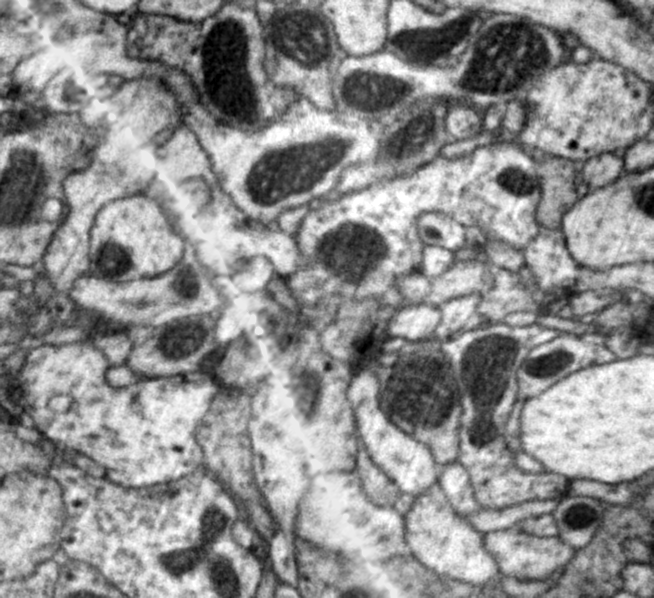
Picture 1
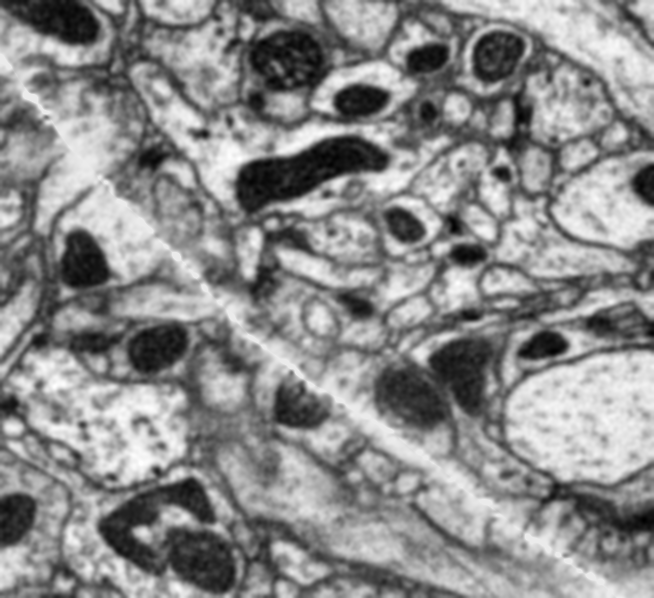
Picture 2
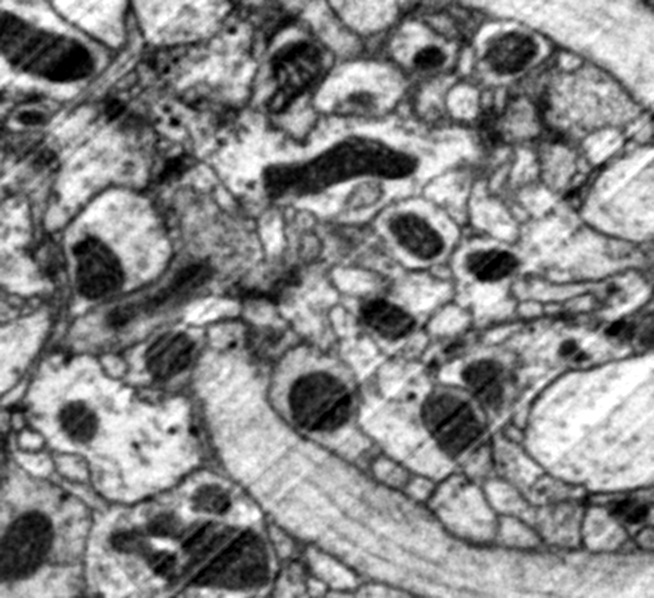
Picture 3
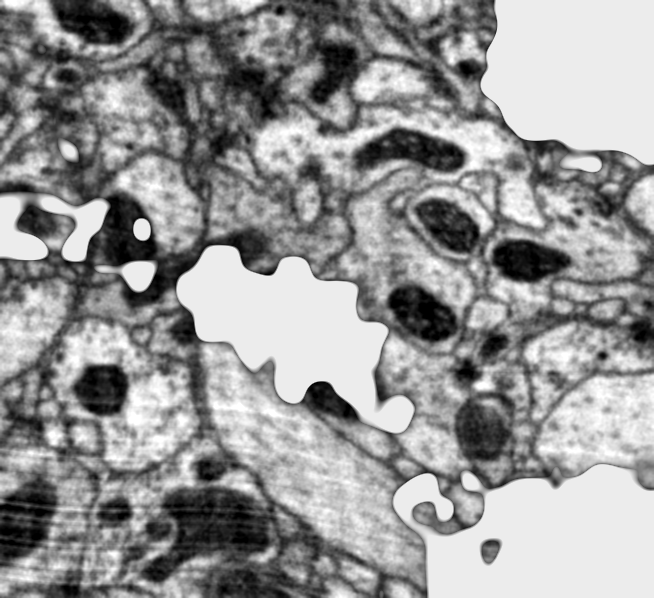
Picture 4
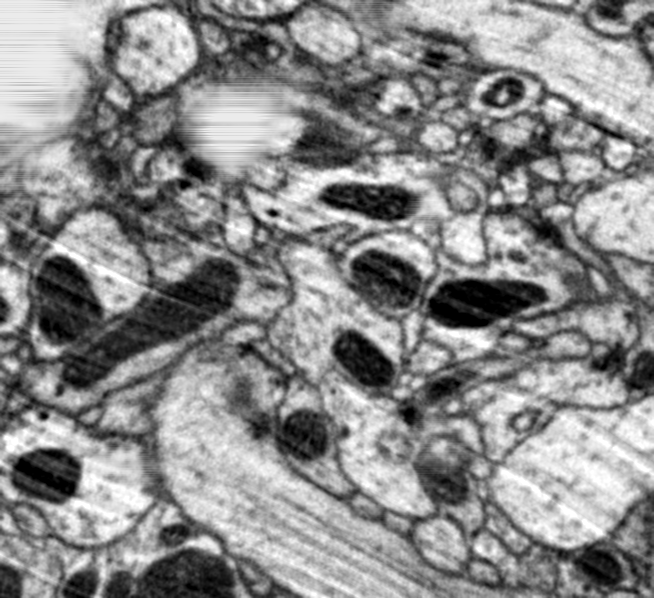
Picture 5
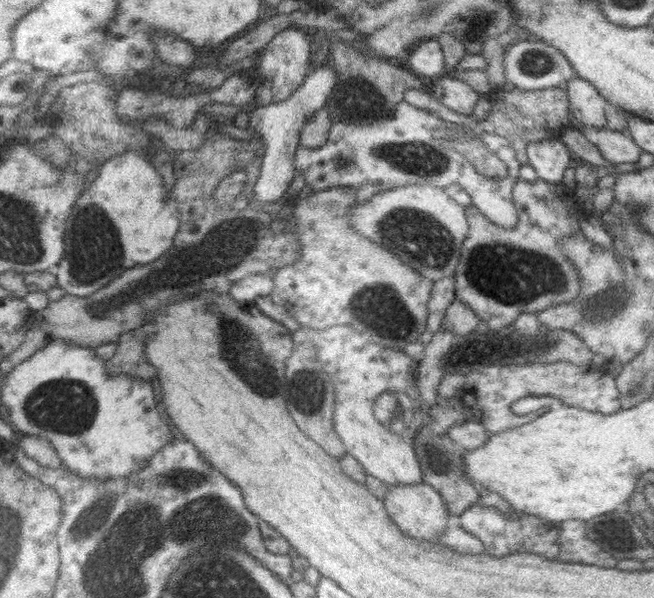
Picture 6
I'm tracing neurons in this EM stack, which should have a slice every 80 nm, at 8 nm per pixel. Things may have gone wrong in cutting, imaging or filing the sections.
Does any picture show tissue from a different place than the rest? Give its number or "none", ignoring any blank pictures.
none

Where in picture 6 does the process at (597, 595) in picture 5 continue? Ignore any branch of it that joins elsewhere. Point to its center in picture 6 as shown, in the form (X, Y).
(575, 547)

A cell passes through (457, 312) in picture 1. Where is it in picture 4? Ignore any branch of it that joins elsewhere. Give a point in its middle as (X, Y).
(588, 241)

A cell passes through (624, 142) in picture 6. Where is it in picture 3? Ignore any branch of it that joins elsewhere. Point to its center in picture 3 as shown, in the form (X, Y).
(605, 146)

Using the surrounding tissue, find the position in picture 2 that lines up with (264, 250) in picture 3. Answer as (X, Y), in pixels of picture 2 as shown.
(242, 248)

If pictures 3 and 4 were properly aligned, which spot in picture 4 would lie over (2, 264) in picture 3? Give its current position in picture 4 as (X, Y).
(33, 217)

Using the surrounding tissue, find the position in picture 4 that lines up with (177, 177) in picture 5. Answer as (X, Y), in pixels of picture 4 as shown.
(249, 119)

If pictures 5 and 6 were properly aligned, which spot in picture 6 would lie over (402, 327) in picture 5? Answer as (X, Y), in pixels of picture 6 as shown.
(437, 285)

